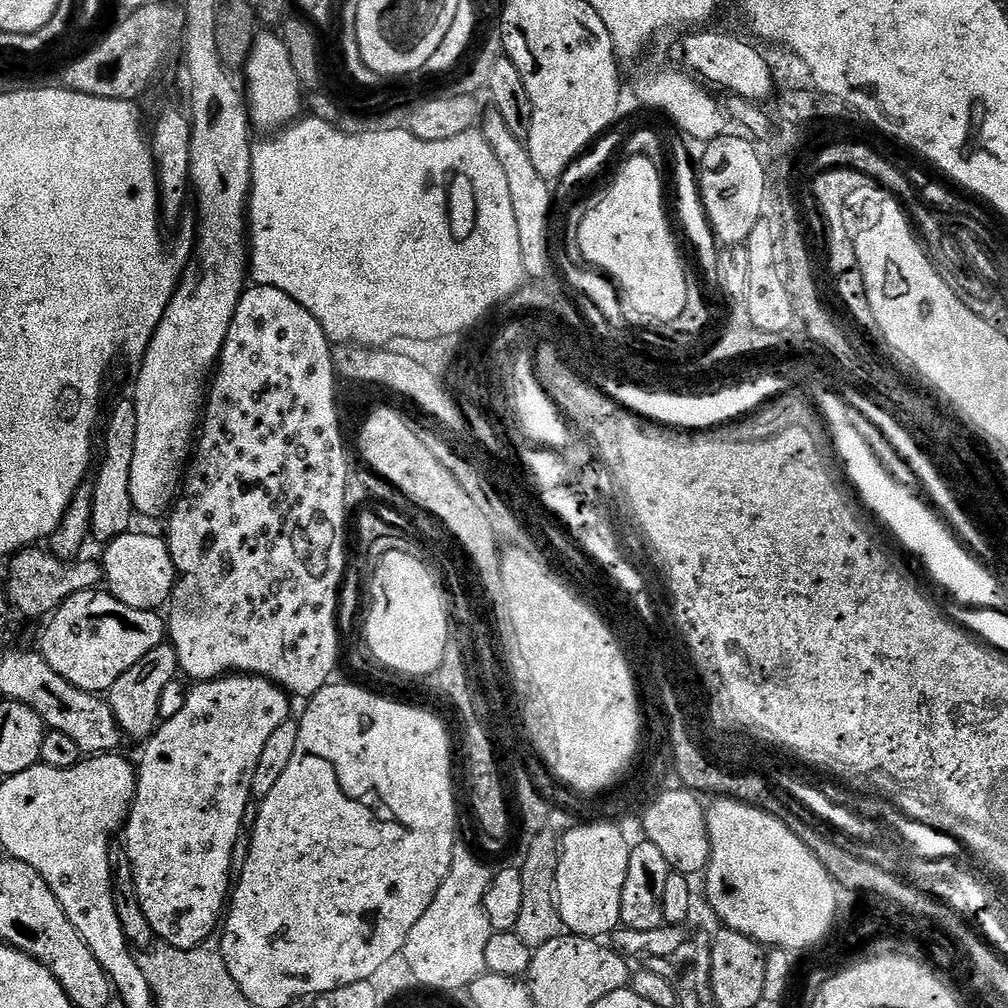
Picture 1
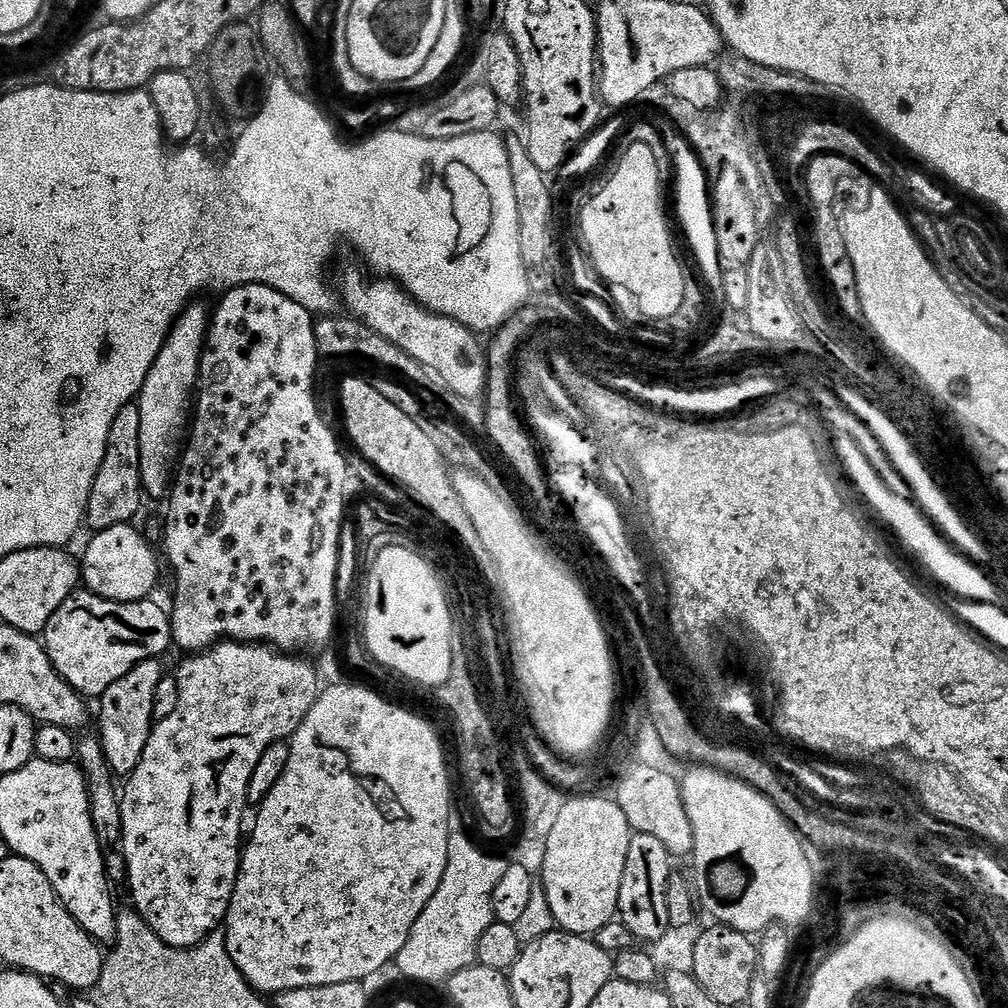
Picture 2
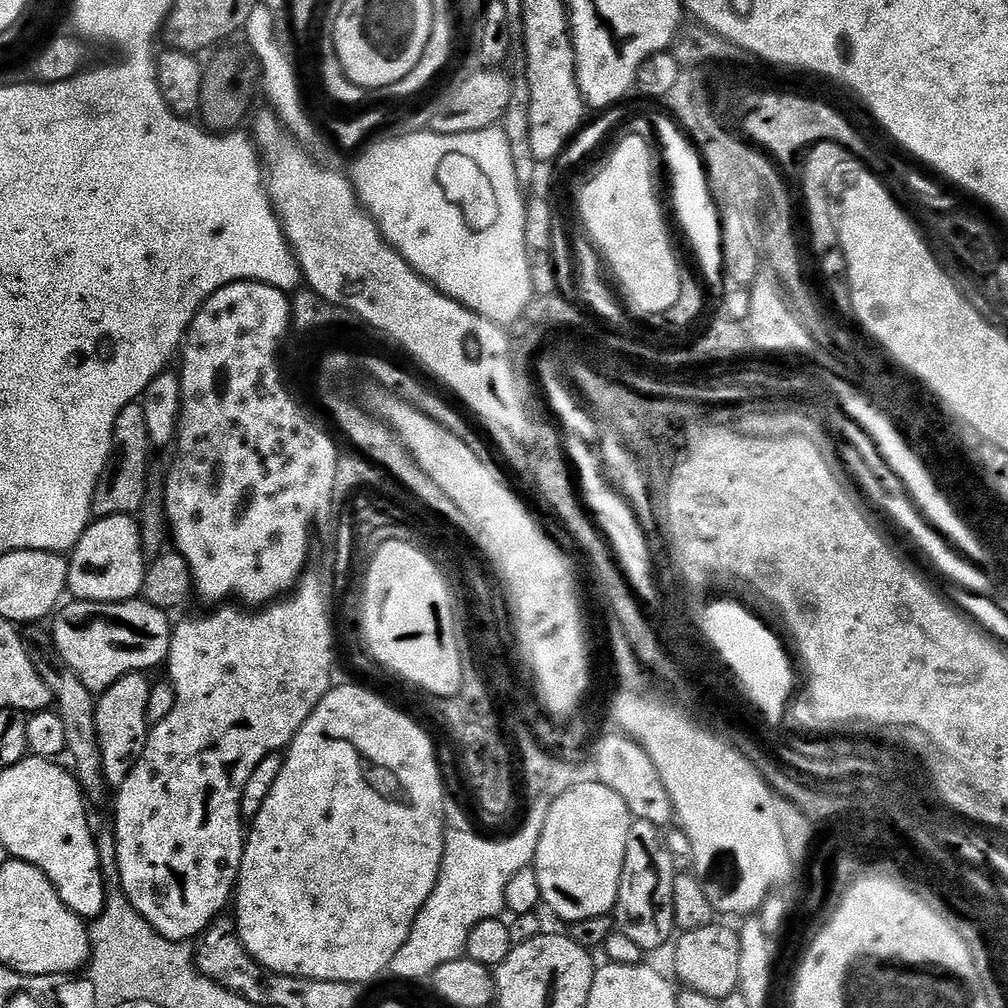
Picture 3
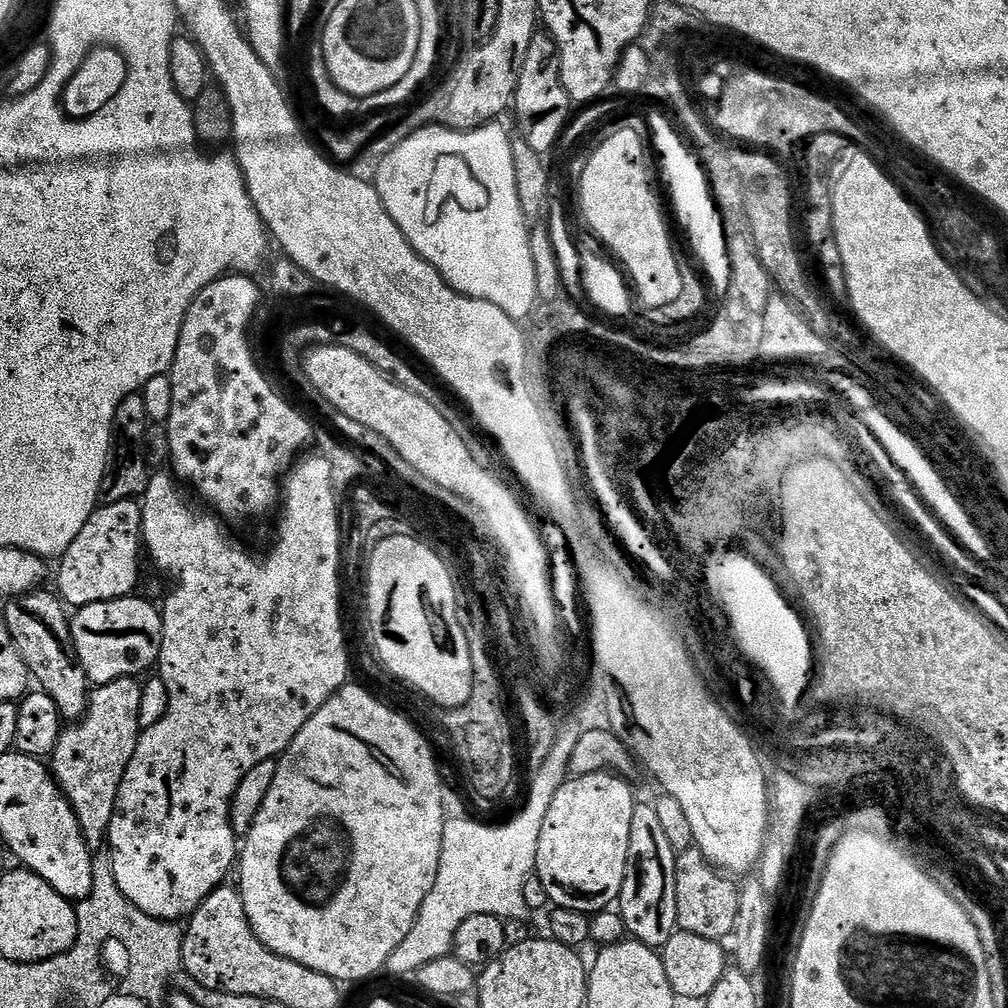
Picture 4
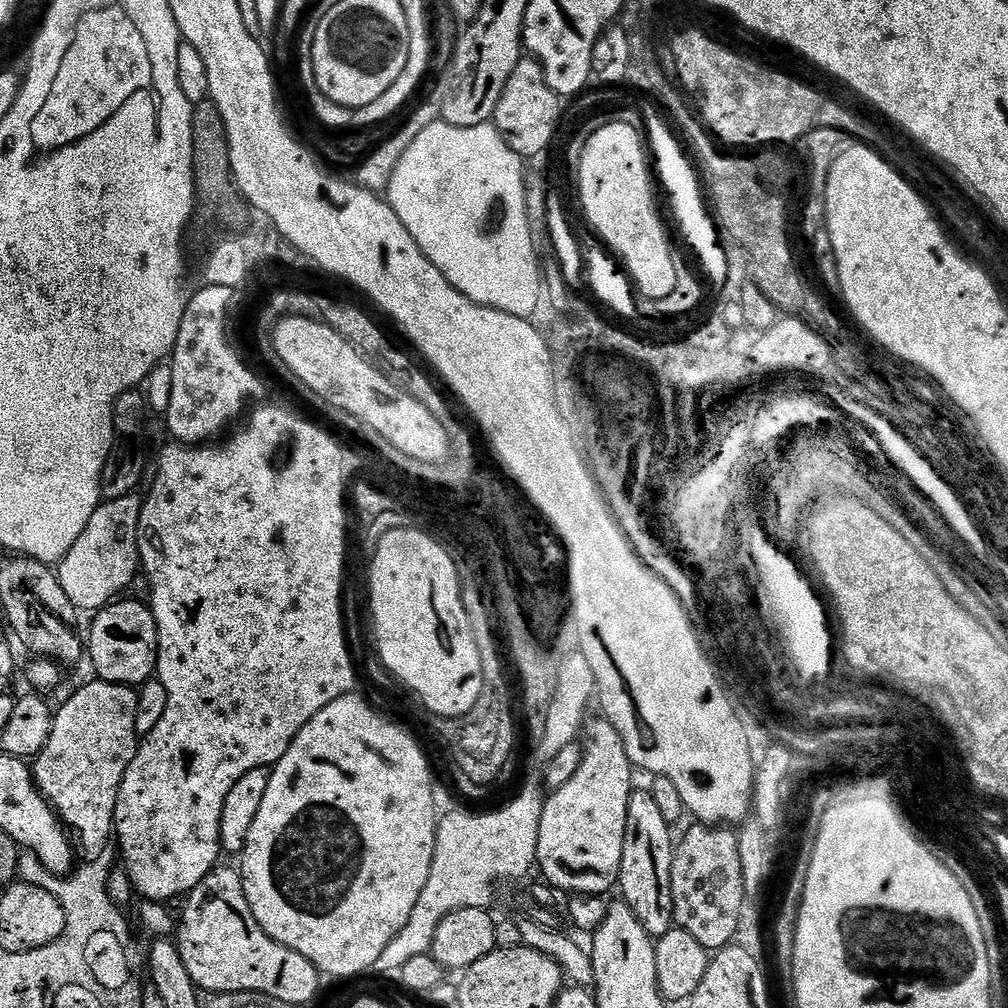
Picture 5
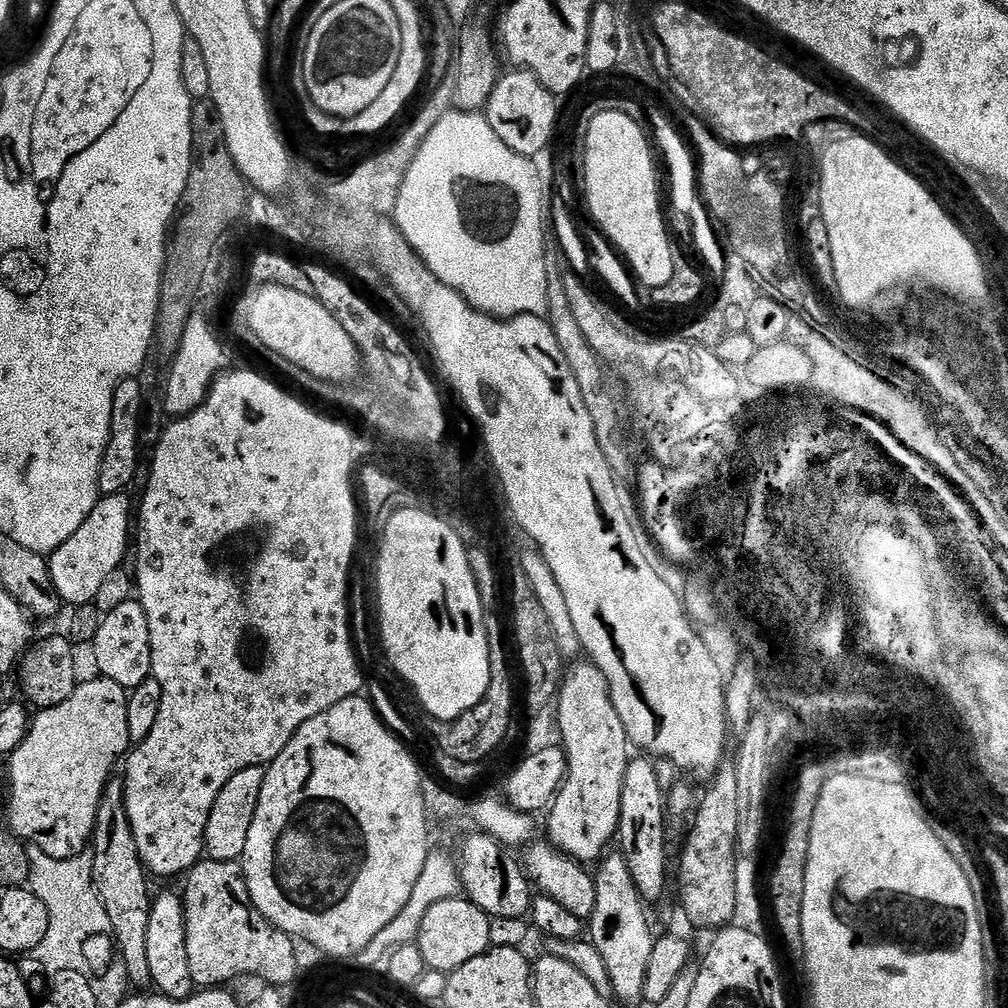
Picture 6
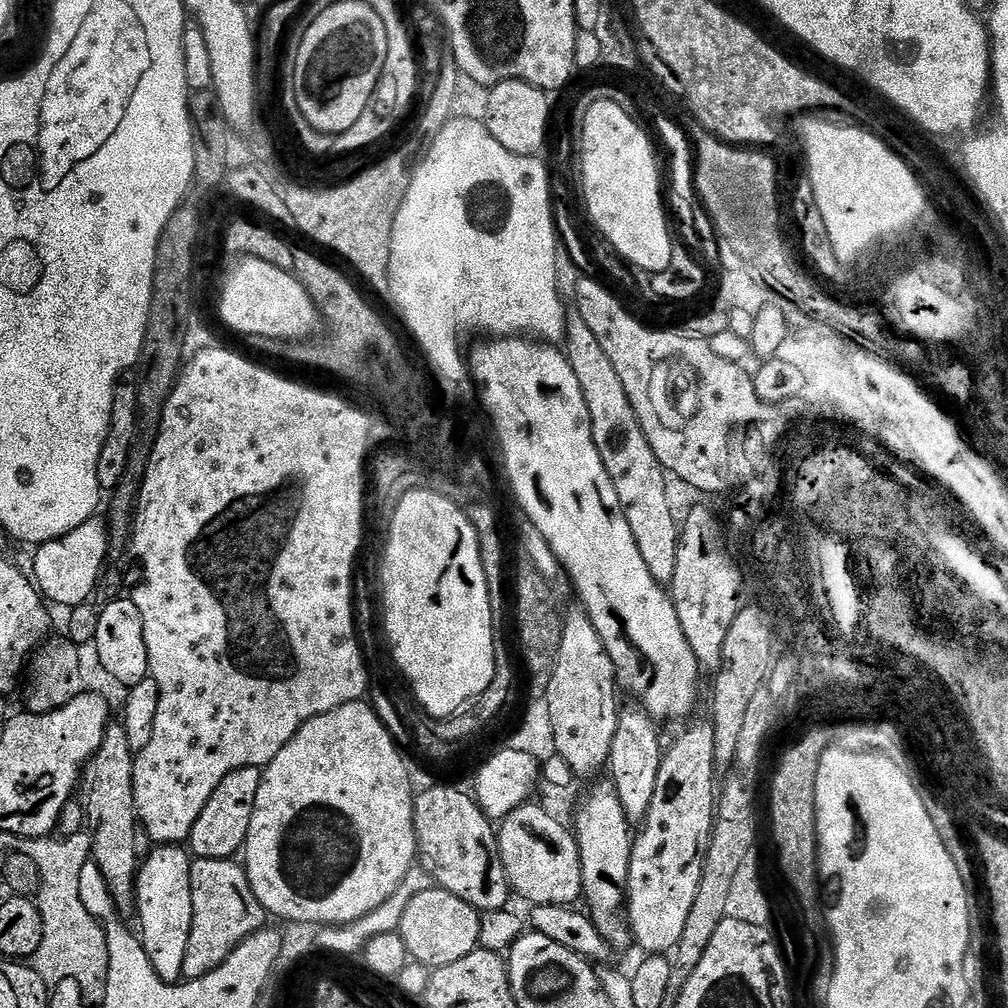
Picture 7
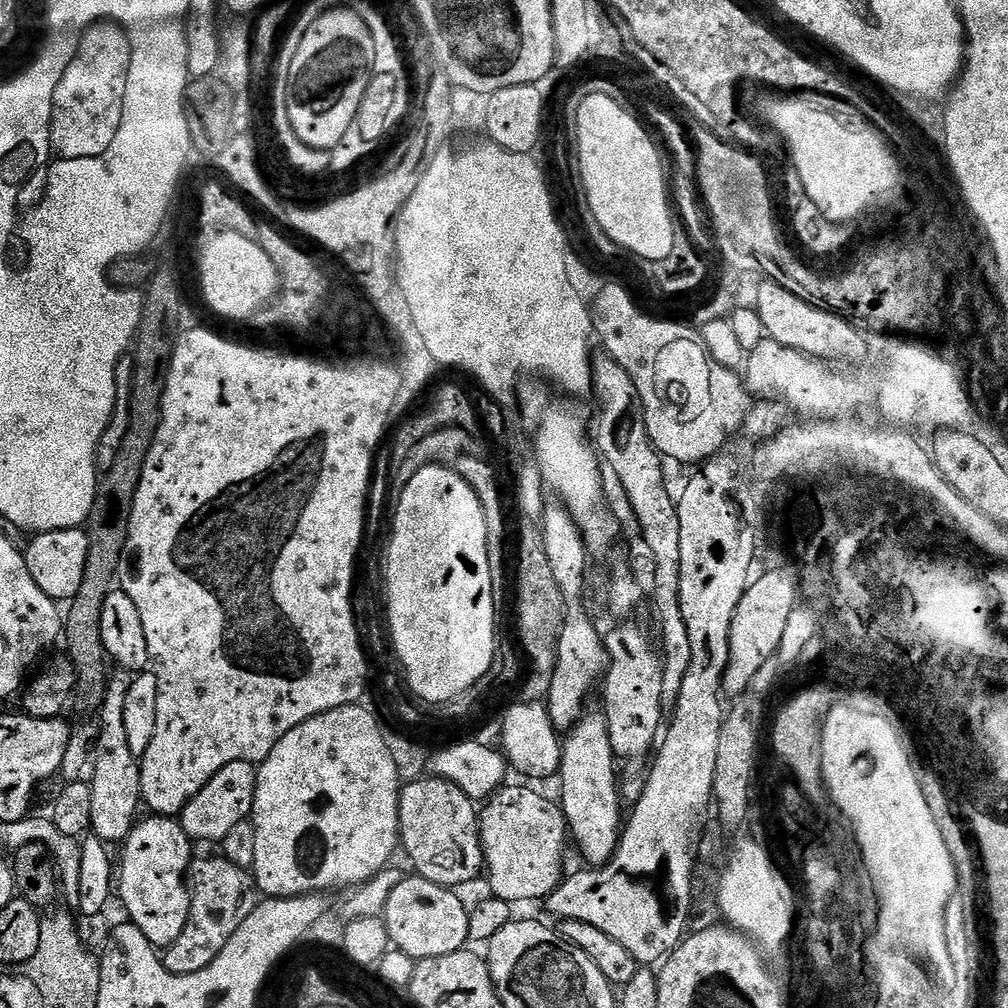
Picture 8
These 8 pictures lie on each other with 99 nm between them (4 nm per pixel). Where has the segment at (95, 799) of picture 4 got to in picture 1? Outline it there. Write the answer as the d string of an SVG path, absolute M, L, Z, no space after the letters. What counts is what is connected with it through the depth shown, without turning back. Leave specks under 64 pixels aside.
M157 650L146 654L142 662L134 662L134 666L130 666L130 670L126 670L126 674L122 674L122 678L118 678L118 682L114 682L114 686L108 689L108 705L112 707L120 731L127 739L129 736L132 740L147 742L152 737L160 720L162 693L166 686L170 686L170 682L178 679L179 672L178 654L171 650Z

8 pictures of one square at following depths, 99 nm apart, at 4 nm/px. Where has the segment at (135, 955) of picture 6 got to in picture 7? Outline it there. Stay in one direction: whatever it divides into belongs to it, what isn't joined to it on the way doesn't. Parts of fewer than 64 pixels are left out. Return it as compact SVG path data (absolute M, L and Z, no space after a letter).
M112 722L109 723L106 734L102 738L102 746L98 746L95 756L90 761L90 772L92 768L92 785L88 788L88 824L92 834L92 855L90 857L91 863L96 863L96 868L100 871L100 876L104 879L104 884L108 887L108 892L112 895L112 900L124 912L131 913L136 906L136 873L142 863L142 852L136 849L136 828L138 832L138 817L136 814L136 799L134 798L134 762L136 761L135 755L130 750L130 741L126 738L126 730L123 723Z

